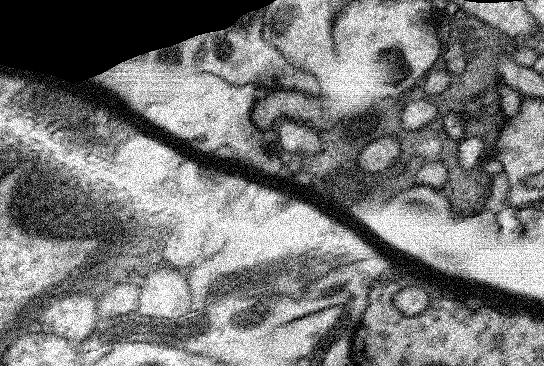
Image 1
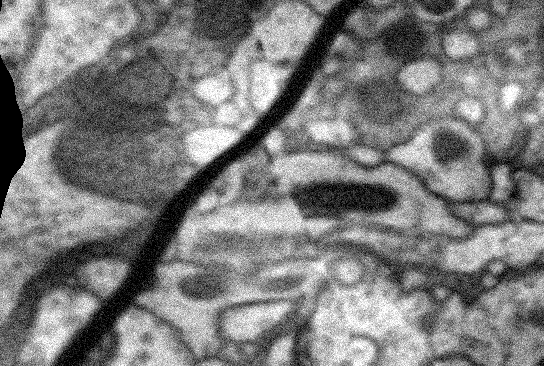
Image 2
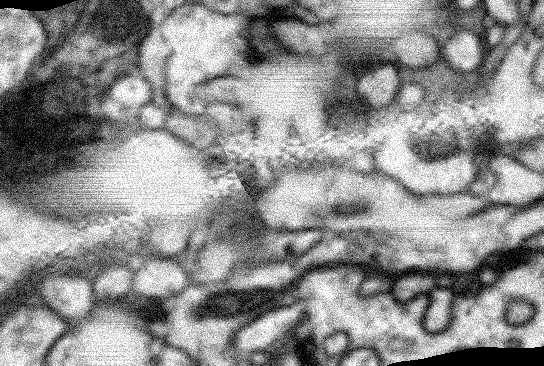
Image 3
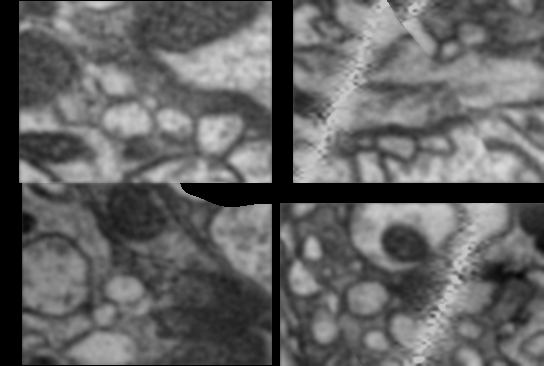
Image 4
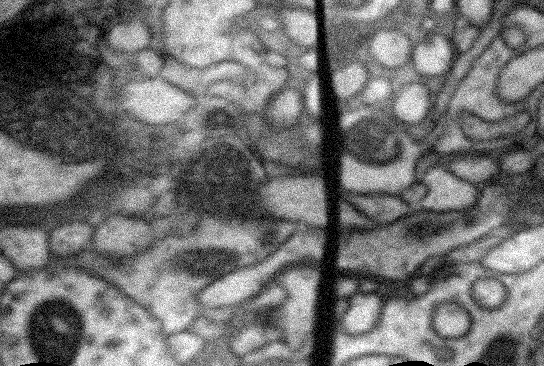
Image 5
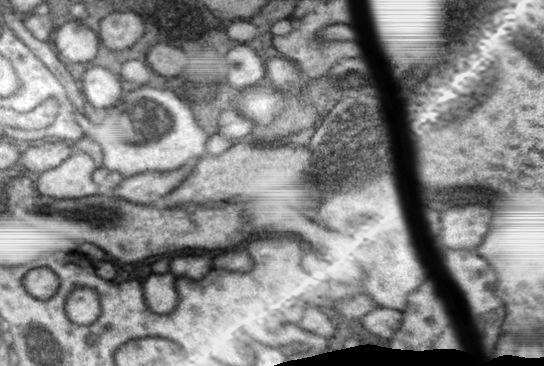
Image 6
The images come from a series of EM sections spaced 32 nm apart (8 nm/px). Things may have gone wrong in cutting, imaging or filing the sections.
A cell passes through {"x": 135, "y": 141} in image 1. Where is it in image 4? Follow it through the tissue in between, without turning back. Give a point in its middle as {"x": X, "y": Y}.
{"x": 103, "y": 352}

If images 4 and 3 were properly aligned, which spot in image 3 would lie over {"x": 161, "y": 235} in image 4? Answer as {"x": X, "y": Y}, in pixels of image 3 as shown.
{"x": 93, "y": 39}

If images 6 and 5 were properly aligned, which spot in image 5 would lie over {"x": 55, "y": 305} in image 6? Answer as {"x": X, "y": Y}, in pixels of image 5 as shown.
{"x": 480, "y": 316}

